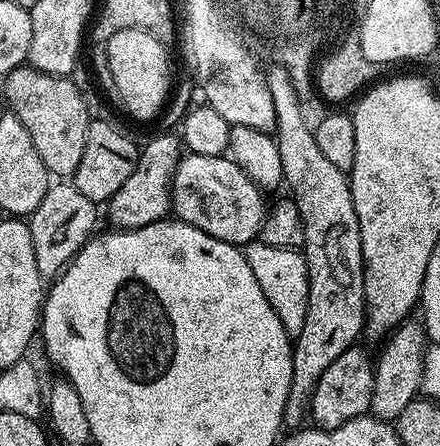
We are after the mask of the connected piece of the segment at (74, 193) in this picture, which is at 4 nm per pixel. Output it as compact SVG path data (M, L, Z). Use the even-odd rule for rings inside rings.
M51 182L48 193L44 193L44 201L40 201L38 208L28 216L32 229L32 246L36 249L36 269L42 274L43 280L53 281L65 271L75 253L95 234L94 226L98 223L98 215L100 219L100 211L96 204L88 201L88 197L84 197L84 193L80 193L80 189L76 189L73 182Z

